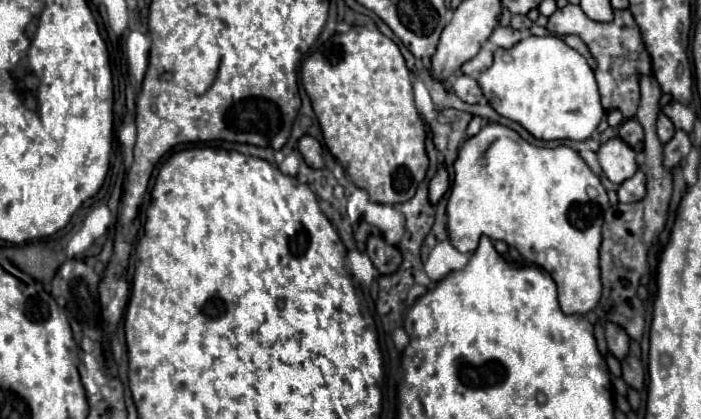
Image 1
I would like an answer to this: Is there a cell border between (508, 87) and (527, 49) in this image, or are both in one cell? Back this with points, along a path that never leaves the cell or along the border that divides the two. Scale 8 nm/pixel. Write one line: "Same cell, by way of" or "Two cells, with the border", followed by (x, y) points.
Same cell, by way of (522, 77)

